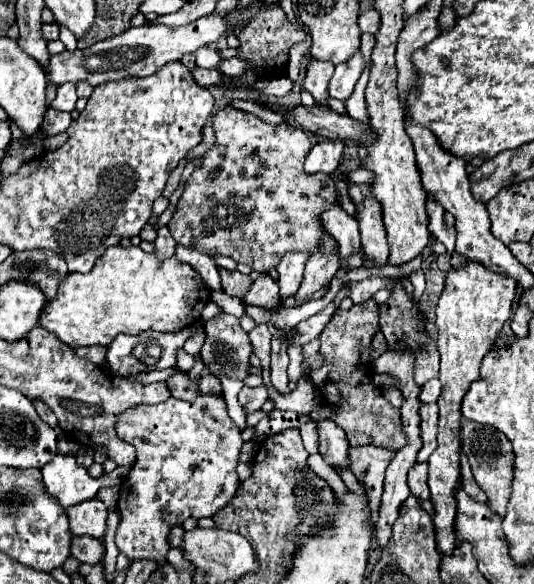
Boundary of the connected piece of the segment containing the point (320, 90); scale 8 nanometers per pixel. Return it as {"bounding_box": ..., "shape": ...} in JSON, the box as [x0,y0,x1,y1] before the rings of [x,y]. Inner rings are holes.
{"bounding_box":[303,58,335,106],"shape":[[[309,58],[309,62],[307,62],[307,76],[305,76],[303,86],[315,98],[315,102],[321,106],[325,106],[325,102],[329,98],[327,88],[329,88],[329,80],[333,76],[333,70],[335,70],[335,66],[325,64],[323,60]]]}

